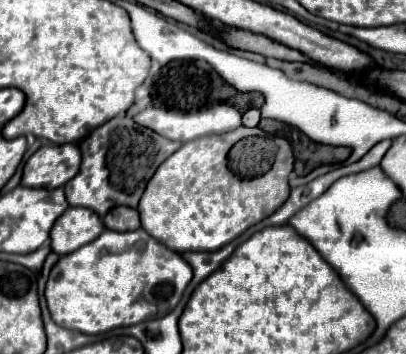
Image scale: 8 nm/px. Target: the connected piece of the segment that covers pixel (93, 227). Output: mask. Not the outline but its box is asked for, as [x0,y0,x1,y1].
[50,207,104,255]

